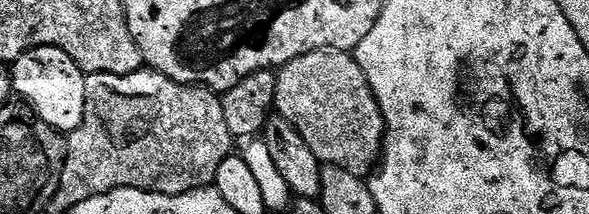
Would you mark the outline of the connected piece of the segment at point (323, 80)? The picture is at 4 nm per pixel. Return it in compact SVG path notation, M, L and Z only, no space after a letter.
M315 51L285 63L277 72L275 103L275 112L297 129L323 166L338 166L363 179L375 172L384 149L384 118L355 56Z

